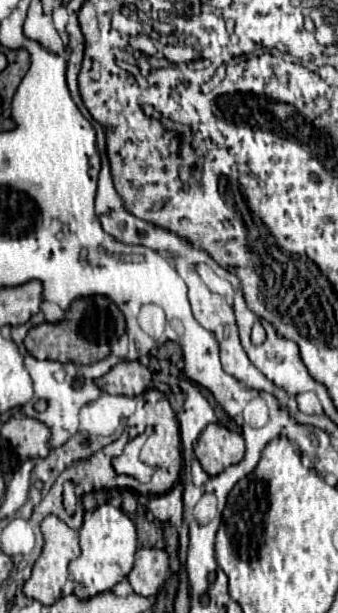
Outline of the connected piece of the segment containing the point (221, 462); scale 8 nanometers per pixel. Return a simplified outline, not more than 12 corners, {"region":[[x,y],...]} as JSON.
{"region":[[211,423],[195,447],[209,477],[245,455],[239,433]]}

